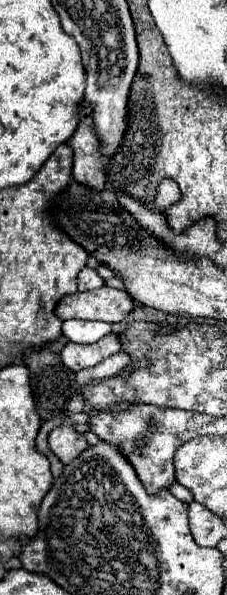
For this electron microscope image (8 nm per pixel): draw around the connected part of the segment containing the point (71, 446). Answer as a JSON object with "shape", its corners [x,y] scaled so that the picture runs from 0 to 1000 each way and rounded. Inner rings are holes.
{"shape":[[[242,718],[216,728],[216,755],[286,782],[339,771],[383,751],[383,738],[357,728],[339,728],[330,718]]]}

